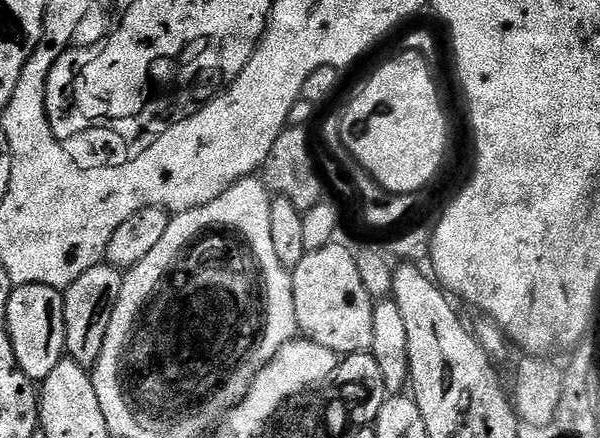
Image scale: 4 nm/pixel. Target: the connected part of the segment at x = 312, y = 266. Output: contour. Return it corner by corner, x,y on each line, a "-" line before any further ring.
339,242
326,244
321,250
313,250
301,258
301,262
291,272
293,286
293,302
297,310
299,332
313,343
328,347
338,354
349,352
369,352
373,346
373,310
375,304
369,290
361,282
361,274
357,274
356,253
342,248

